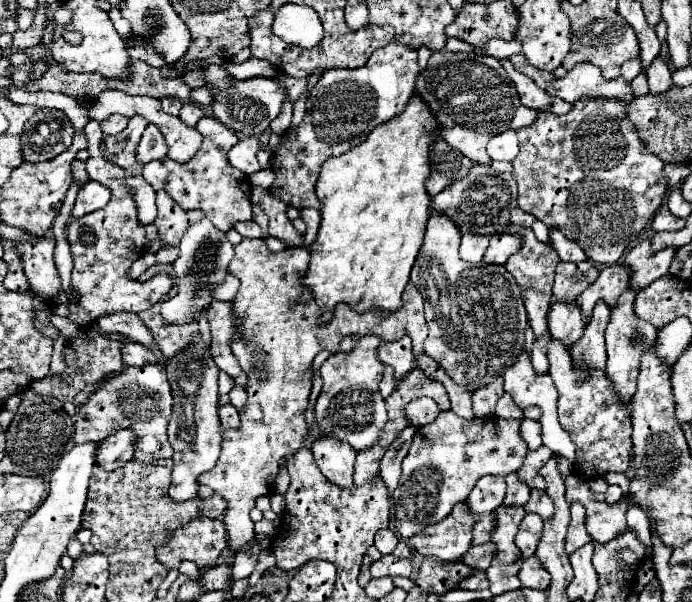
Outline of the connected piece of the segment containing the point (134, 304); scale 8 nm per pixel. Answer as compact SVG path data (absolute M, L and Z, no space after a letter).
M90 121L84 127L84 133L88 137L88 153L90 153L90 159L85 162L89 179L100 181L102 185L110 187L112 197L106 207L102 207L100 211L88 213L80 219L74 219L68 227L68 243L74 257L72 289L74 289L74 295L78 297L78 305L70 301L66 317L78 327L88 327L90 323L94 323L98 317L106 313L146 311L158 301L162 301L164 295L168 295L174 285L172 277L166 273L159 273L146 283L128 279L126 275L128 267L144 251L144 227L138 223L134 199L124 185L124 169L120 169L114 163L108 163L100 153L100 141L104 137L100 131L100 123Z

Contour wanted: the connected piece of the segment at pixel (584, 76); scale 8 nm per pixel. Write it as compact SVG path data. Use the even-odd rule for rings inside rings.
M580 63L574 69L570 69L562 79L552 83L546 89L548 95L560 97L568 103L578 101L582 95L588 97L606 97L606 99L622 99L622 101L632 101L634 93L630 87L630 81L624 79L614 79L606 81L600 73L600 69L592 63Z

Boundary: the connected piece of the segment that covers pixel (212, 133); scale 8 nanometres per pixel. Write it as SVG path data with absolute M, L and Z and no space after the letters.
M202 117L198 121L198 131L202 133L204 141L200 151L190 159L188 163L176 163L172 159L160 159L144 165L144 179L158 191L164 189L180 207L184 209L200 209L204 215L226 233L232 229L238 221L250 221L252 219L252 201L250 201L250 181L244 173L236 171L228 165L226 153L238 143L238 137L234 131L230 131L226 125L222 125L214 117Z

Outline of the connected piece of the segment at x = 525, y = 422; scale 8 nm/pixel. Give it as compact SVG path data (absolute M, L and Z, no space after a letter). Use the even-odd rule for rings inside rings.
M522 419L522 437L524 441L528 443L528 449L538 449L542 445L542 439L540 439L540 423L538 421L532 421L532 419Z

